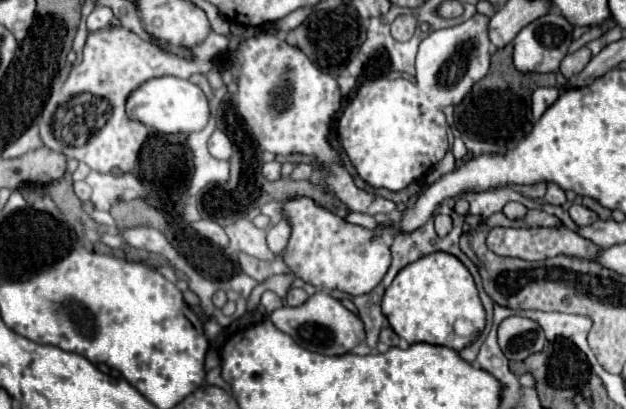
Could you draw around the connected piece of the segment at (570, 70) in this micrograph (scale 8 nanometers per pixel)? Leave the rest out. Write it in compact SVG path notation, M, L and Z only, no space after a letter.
M582 46L580 50L568 54L568 56L562 60L560 72L564 74L564 78L572 78L572 76L576 76L576 74L590 62L590 58L592 58L590 50L588 50L586 46Z

